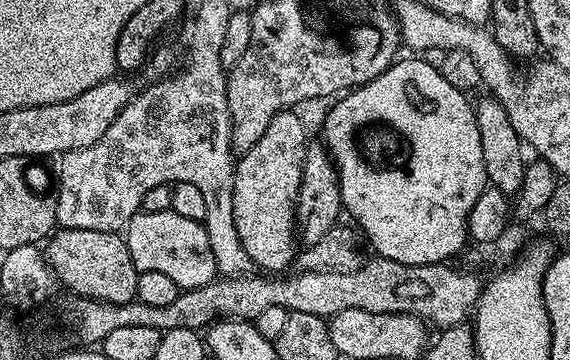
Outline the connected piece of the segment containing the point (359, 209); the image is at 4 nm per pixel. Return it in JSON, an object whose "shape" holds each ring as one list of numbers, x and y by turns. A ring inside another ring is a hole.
{"shape":[[402,60,391,64,384,74,380,74,372,82,363,84,361,88,347,91,341,97,342,104,350,108,334,108,326,116,322,128,326,131,324,147,330,153,334,167,338,170,338,181,340,182,340,194,342,195,343,209,362,227,364,235,370,239,370,244,375,248,377,255,384,260,395,260,405,264,441,264,449,261,449,256,454,256,465,244,468,244,468,233,466,223,472,206,476,206,476,198,486,187,486,171,484,170,484,150,480,150,480,130,476,126,475,105,469,104,467,93,456,90,448,78,442,76,437,67,434,68,426,60]]}

